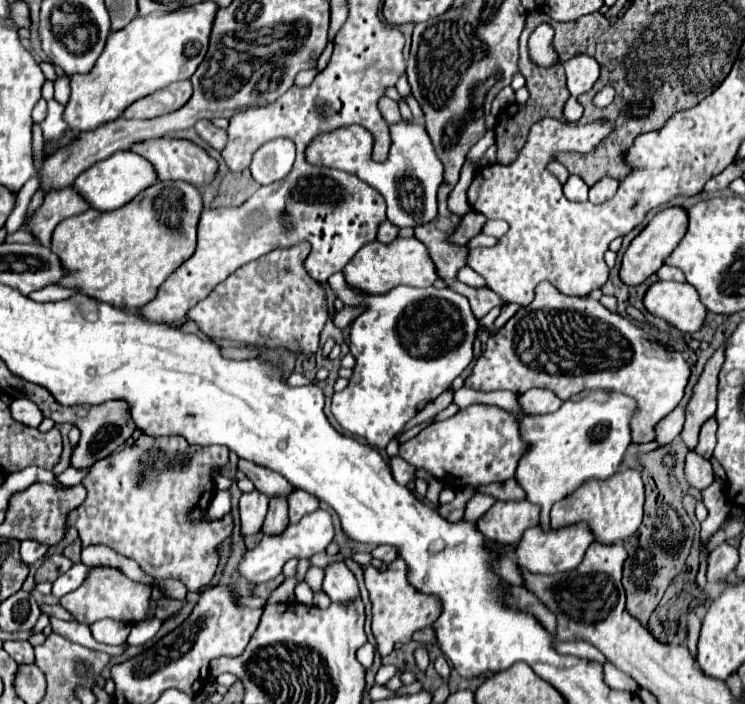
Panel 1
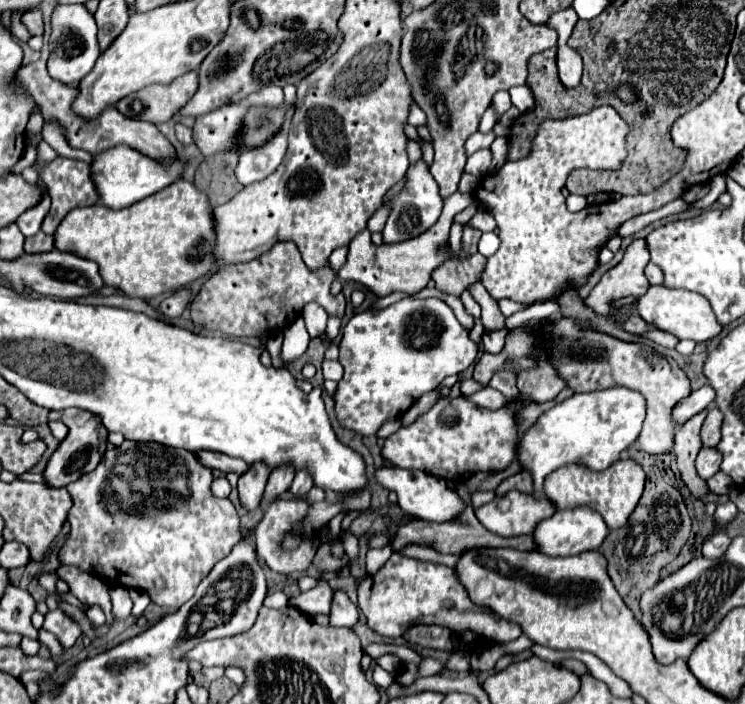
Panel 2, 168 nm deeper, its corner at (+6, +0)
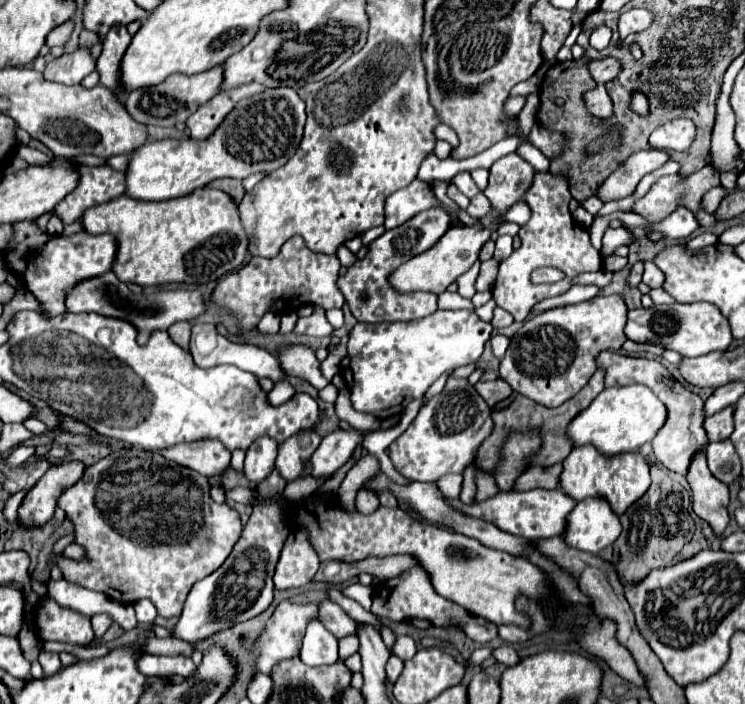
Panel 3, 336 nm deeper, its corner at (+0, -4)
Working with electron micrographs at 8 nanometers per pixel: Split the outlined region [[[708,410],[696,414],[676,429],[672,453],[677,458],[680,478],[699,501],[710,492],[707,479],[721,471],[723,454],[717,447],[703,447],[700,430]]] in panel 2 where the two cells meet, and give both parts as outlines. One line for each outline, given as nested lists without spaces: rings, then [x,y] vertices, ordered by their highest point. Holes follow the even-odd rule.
[[[703,410],[676,429],[672,449],[672,453],[677,458],[682,482],[687,485],[692,498],[699,501],[702,501],[705,494],[710,492],[707,481],[699,476],[696,469],[697,455],[703,447],[700,430],[707,412],[708,410]]]
[[[701,447],[697,455],[696,469],[703,480],[707,480],[721,471],[723,454],[717,450],[717,447]]]

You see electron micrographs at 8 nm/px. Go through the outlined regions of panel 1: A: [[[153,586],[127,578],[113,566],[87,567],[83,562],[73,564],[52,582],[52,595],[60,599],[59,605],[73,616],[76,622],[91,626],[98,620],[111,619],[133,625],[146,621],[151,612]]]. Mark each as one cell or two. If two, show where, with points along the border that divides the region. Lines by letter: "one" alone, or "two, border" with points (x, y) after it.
A: two, border (89, 567), (85, 577), (78, 586), (59, 598)

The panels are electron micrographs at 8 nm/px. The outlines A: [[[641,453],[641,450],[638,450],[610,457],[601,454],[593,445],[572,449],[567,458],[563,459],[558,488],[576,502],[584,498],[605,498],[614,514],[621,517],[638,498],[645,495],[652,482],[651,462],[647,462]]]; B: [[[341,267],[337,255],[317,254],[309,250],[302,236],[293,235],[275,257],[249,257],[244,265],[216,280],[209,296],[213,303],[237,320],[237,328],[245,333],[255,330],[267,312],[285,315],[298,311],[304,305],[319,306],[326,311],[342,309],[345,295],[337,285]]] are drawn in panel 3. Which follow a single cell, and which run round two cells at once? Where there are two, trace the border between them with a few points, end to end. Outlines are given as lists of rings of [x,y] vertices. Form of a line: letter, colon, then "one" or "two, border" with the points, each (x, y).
A: one
B: one

